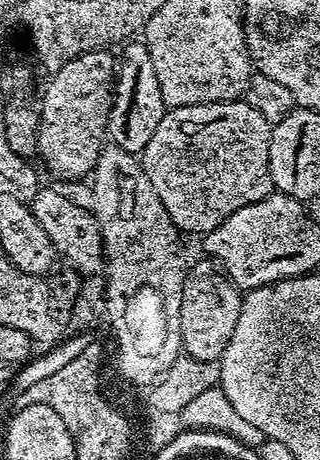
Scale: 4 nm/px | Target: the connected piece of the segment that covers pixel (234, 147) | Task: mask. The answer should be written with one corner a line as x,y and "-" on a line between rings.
246,106
194,108
188,112
169,112
161,129
143,150
147,182
159,198
163,210
175,226
189,238
210,236
235,214
251,210
274,199
271,148
274,129
259,114

